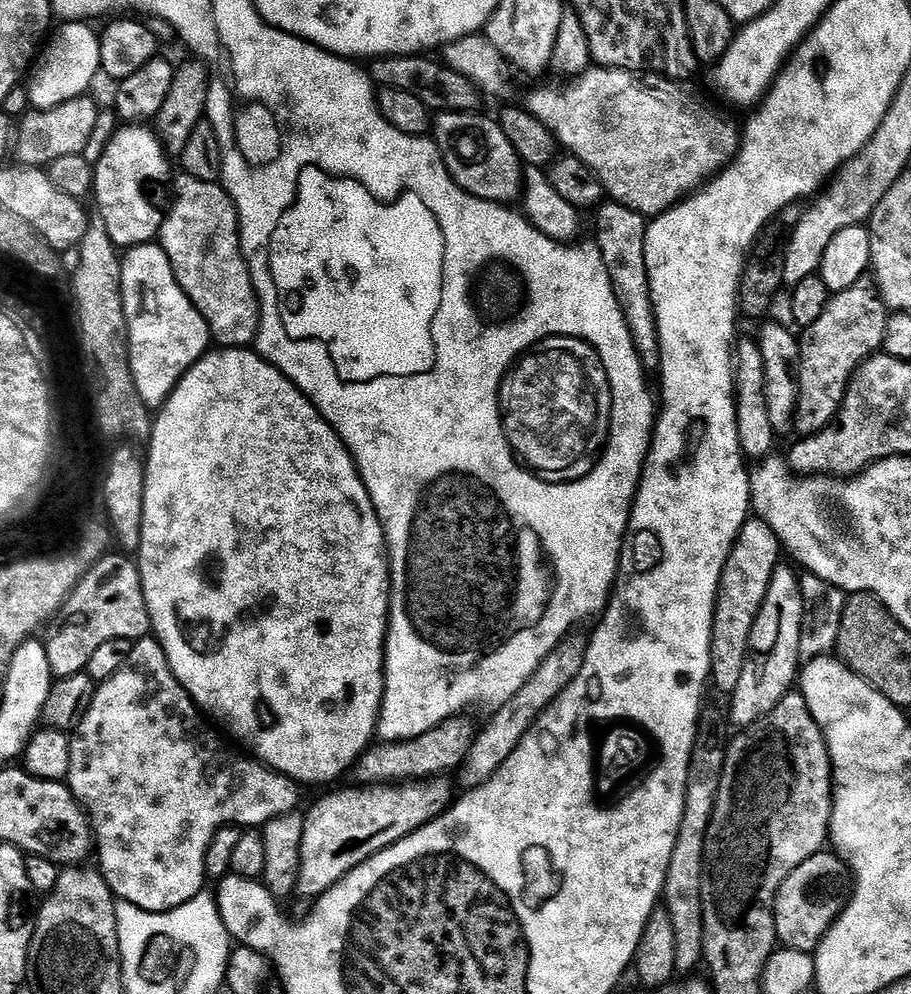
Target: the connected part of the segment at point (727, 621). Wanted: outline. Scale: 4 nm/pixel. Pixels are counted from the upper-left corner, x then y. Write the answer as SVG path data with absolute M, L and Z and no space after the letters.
M762 518L745 520L738 534L736 544L720 579L720 595L716 602L716 622L712 625L712 674L714 684L731 694L742 678L744 661L748 659L750 630L762 610L766 592L770 590L770 580L774 570L781 563L782 541L776 531Z

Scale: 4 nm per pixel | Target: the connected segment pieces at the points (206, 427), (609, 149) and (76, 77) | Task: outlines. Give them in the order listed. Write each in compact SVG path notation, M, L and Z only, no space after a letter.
M221 347L221 348L220 348L220 349L219 349L219 350L216 350L216 351L220 351L220 352L215 352L215 350L212 350L212 351L209 351L209 352L208 352L208 353L207 353L207 354L205 354L205 355L203 355L203 356L201 356L201 357L200 357L200 360L199 360L199 361L198 361L198 362L197 362L197 364L194 364L194 365L192 365L192 367L191 367L191 368L189 368L189 369L188 369L188 371L187 371L187 372L185 372L185 373L184 373L184 376L183 376L183 377L182 377L182 378L181 378L181 380L180 380L180 382L179 382L179 384L177 384L177 386L176 386L176 389L174 389L174 390L173 390L173 392L172 392L172 394L171 394L171 396L169 396L169 398L168 398L168 401L167 401L167 402L165 402L165 404L164 404L164 406L163 406L163 408L161 408L161 409L159 409L159 412L158 412L158 415L157 415L157 416L156 416L156 417L155 417L155 420L154 420L154 423L153 423L153 425L152 425L152 435L151 435L151 437L150 437L150 443L152 443L152 449L150 449L150 450L149 450L149 452L148 452L148 456L147 456L147 454L146 454L146 463L145 463L145 465L144 465L144 513L143 513L143 514L142 514L142 530L141 530L141 531L140 531L140 546L139 546L139 549L138 549L138 563L139 563L139 565L140 565L140 581L141 581L141 582L142 582L142 590L143 590L143 591L144 591L144 597L145 597L145 598L146 598L146 606L147 606L147 607L148 607L148 613L149 613L149 614L150 614L150 618L151 618L151 619L152 619L152 632L153 632L153 633L154 633L154 636L155 636L155 639L156 639L156 640L157 640L157 641L158 641L158 643L159 643L159 645L160 645L160 647L161 647L161 648L163 648L163 649L164 649L164 653L165 653L165 654L166 654L166 658L167 658L167 659L168 659L168 665L169 665L169 666L170 666L170 670L171 670L171 671L172 671L172 672L173 672L173 673L174 673L174 675L176 675L176 680L177 680L177 682L178 682L178 683L179 683L179 684L180 684L180 685L182 685L182 687L183 687L183 688L185 688L185 690L187 690L187 692L188 692L188 694L189 694L189 696L191 696L191 698L192 698L192 701L193 701L193 702L195 702L195 703L196 703L196 706L197 706L197 709L199 709L199 711L200 711L200 712L201 712L201 713L204 713L204 714L207 714L207 712L209 712L209 714L210 714L210 715L212 715L212 716L213 716L213 718L214 718L214 719L216 719L216 720L217 720L217 722L218 722L218 723L220 723L220 724L225 724L225 726L226 726L226 727L228 727L228 728L229 728L229 730L230 730L230 731L232 731L232 732L233 732L233 734L234 734L234 735L236 735L236 736L237 736L237 738L238 738L238 739L240 739L240 740L241 740L241 742L242 742L242 743L244 743L244 744L245 744L245 746L244 746L244 745L243 745L243 747L244 747L244 748L245 748L245 749L247 749L247 751L248 751L248 752L249 752L249 753L251 753L251 755L252 755L252 756L253 756L253 757L255 757L255 759L257 759L257 760L259 760L259 761L260 761L260 763L262 763L262 764L267 764L267 765L268 765L268 767L269 767L269 768L271 768L271 769L272 769L272 771L273 771L273 772L278 772L278 773L280 773L280 775L281 775L281 776L286 776L286 777L288 777L288 779L289 779L289 780L294 780L294 781L297 781L297 782L299 782L299 783L300 783L300 784L301 784L301 785L304 785L304 784L324 784L324 783L326 783L326 782L327 782L327 780L336 780L336 779L338 779L338 778L339 778L339 776L340 776L340 775L342 775L342 774L343 774L343 772L344 772L344 771L346 771L346 770L347 770L347 768L348 768L348 771L349 771L349 769L351 769L351 768L352 768L352 767L353 767L353 765L355 765L355 763L356 763L356 761L357 761L357 760L359 760L359 759L360 759L360 757L361 757L361 756L363 756L363 755L364 755L364 753L365 753L365 752L367 752L367 751L368 751L368 749L369 749L369 747L370 747L370 745L371 745L371 744L372 744L372 743L373 743L373 740L374 740L374 737L375 737L375 736L376 736L376 735L377 735L377 732L378 732L378 725L379 725L379 723L380 723L380 709L381 709L381 708L383 708L383 707L384 707L384 705L385 705L385 703L386 703L386 701L385 701L385 698L384 698L384 650L385 650L385 647L386 647L386 645L387 645L387 642L388 642L388 617L389 617L389 615L390 615L390 609L391 609L391 607L392 607L392 573L391 573L391 571L390 571L390 561L389 561L389 558L388 558L388 541L387 541L387 540L385 540L385 538L384 538L384 524L383 524L383 522L381 522L381 520L380 520L380 516L379 516L379 514L377 514L377 513L376 513L376 507L375 507L375 506L374 506L374 505L373 505L373 504L372 504L372 499L371 499L371 498L370 498L370 494L369 494L369 493L368 493L368 491L367 491L367 490L366 490L366 486L365 486L365 485L364 485L364 480L363 480L363 478L361 478L361 477L360 477L360 469L359 469L359 468L357 468L357 467L356 467L356 461L355 461L355 460L353 460L353 458L352 458L352 453L351 453L351 452L349 452L349 450L348 450L348 447L347 447L347 446L345 446L345 444L344 444L344 442L343 442L343 440L341 440L341 438L340 438L340 436L339 436L339 435L338 435L338 433L337 433L337 432L335 432L335 431L334 431L334 429L332 429L332 428L331 428L331 426L329 426L329 424L328 424L328 421L327 421L327 420L325 420L325 419L324 419L324 417L323 417L323 416L321 416L321 414L320 414L320 411L319 411L319 410L318 410L318 409L317 409L317 408L315 408L315 406L313 406L313 404L312 404L312 401L311 401L311 400L309 400L309 399L308 399L308 397L307 397L307 396L305 396L305 395L304 395L304 393L303 393L303 392L301 392L301 391L300 391L300 389L299 389L299 388L297 388L297 387L296 387L296 385L295 385L295 384L293 384L293 383L292 383L292 381L291 381L291 380L289 380L289 379L288 379L288 377L287 377L287 376L285 376L285 375L284 375L284 373L283 373L283 372L281 372L281 371L280 371L280 369L279 369L279 368L277 368L277 367L276 367L276 365L275 365L275 363L272 363L272 362L269 362L269 361L268 361L268 364L267 364L267 362L266 362L266 361L264 361L264 360L263 360L263 358L262 358L262 357L260 357L260 356L259 356L259 354L258 354L258 353L256 353L256 352L252 352L252 351L253 351L253 350L249 350L249 349L248 349L248 348L225 348L225 347Z
M589 66L578 77L571 82L564 82L561 88L540 88L526 103L526 110L534 118L538 118L538 122L542 122L546 127L554 133L557 141L561 145L564 144L569 153L578 157L582 162L586 162L586 166L590 166L593 174L600 179L605 193L615 203L630 206L630 210L640 212L645 218L655 218L661 216L663 212L670 211L674 205L680 203L681 199L689 194L697 191L705 182L712 179L721 170L728 167L736 158L736 153L742 147L742 132L739 127L735 128L730 121L724 120L724 116L720 112L712 109L712 104L704 96L699 96L696 92L688 89L689 85L684 82L656 82L660 84L643 84L641 77L635 72L626 72L622 68L602 68L599 66Z
M64 22L59 26L60 29L58 29L59 27L55 29L56 37L54 37L54 32L43 49L42 59L35 65L34 71L27 81L27 84L29 83L28 100L32 103L31 107L36 110L62 106L62 102L70 102L74 98L85 95L89 91L88 87L95 82L96 75L99 77L102 72L101 37L95 36L87 28L89 25L84 22Z

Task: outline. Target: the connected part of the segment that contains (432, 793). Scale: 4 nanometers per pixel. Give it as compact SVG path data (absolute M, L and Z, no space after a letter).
M416 778L411 782L355 786L318 801L304 816L299 895L321 896L359 864L435 820L442 811L440 800L446 799L452 788L446 779Z

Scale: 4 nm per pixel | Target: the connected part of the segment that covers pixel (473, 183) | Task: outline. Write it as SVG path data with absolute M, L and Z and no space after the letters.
M441 111L434 120L434 139L459 188L483 200L508 206L513 203L511 200L521 199L525 169L499 122L480 115L479 111Z

